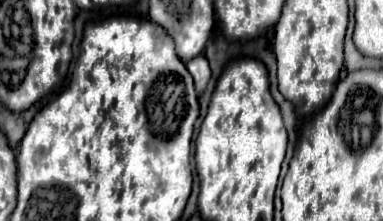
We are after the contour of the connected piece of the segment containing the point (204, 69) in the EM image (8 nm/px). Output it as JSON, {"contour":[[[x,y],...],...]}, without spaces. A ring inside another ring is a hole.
{"contour":[[[200,54],[198,58],[192,58],[188,64],[188,70],[194,78],[194,84],[196,84],[196,92],[202,94],[206,90],[206,84],[210,80],[210,66],[208,66],[208,60]]]}

